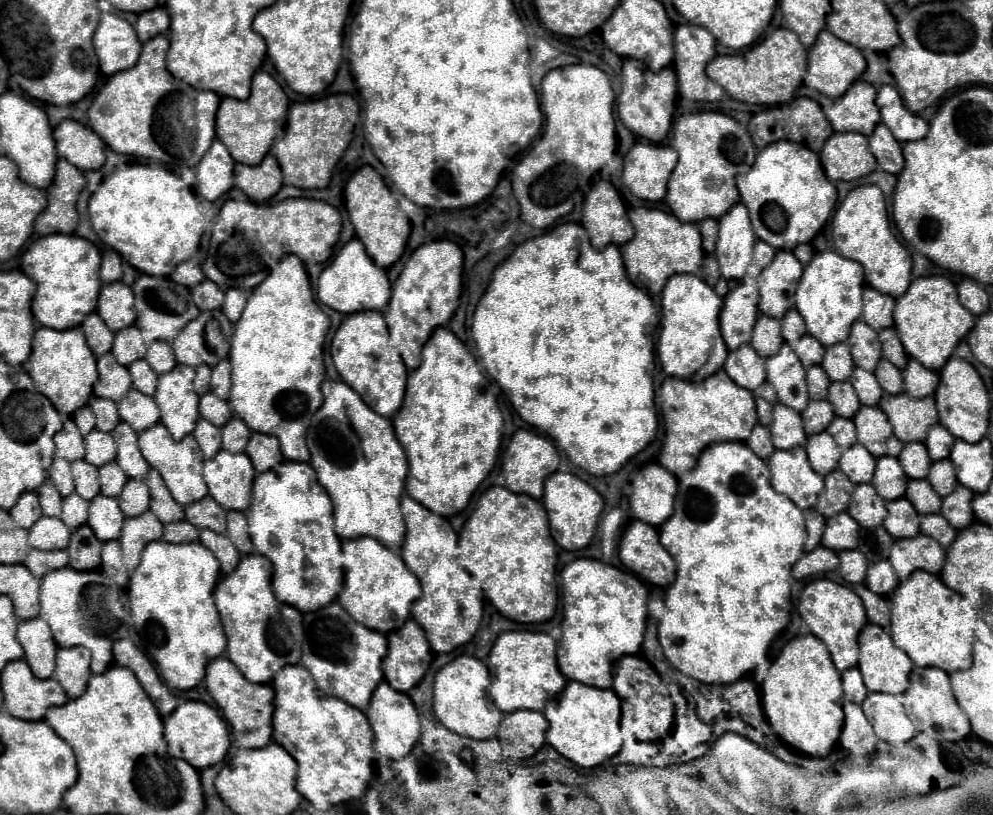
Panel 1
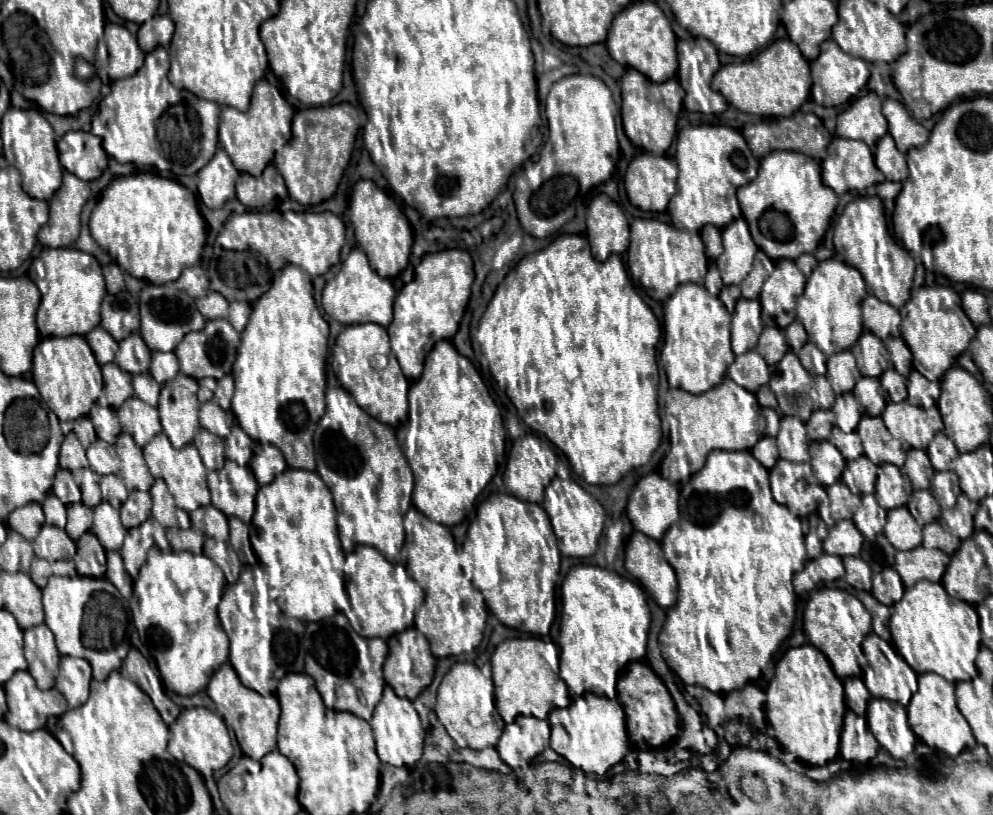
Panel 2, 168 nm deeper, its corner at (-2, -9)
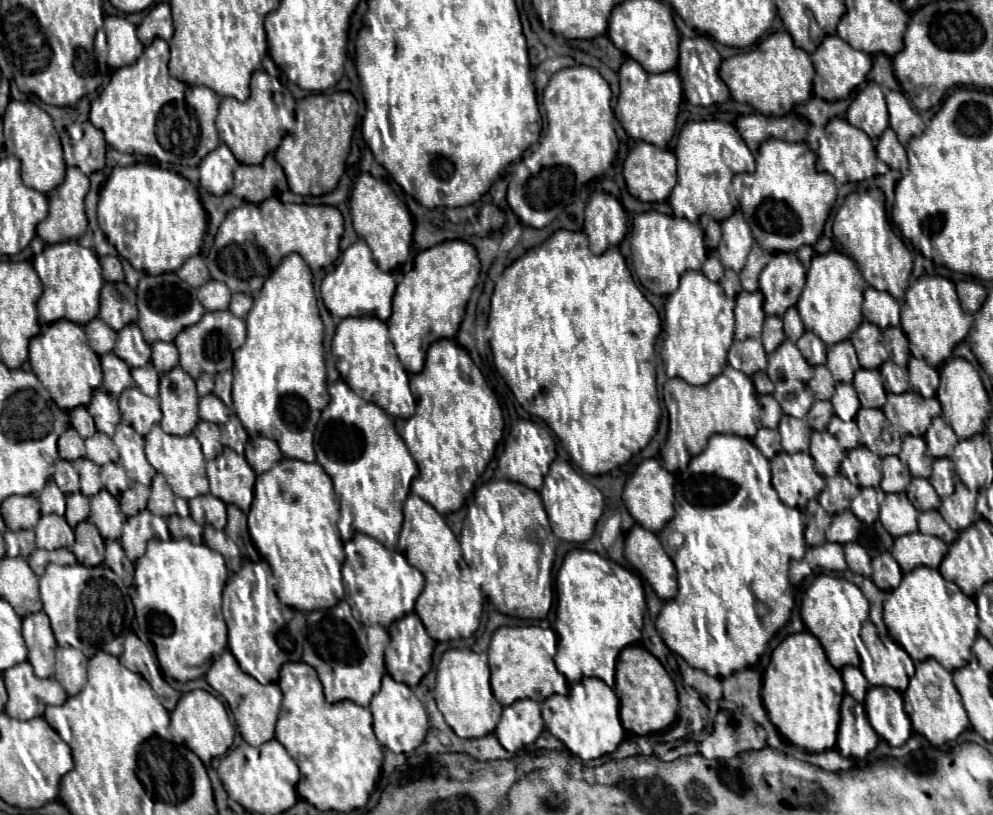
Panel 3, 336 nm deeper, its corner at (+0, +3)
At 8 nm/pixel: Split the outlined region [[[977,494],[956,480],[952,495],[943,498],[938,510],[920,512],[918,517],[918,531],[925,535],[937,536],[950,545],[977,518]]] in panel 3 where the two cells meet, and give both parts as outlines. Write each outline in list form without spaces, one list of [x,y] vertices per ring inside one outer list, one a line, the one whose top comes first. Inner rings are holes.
[[[956,480],[954,492],[942,499],[938,512],[953,531],[960,533],[972,525],[977,518],[975,511],[977,499],[976,493],[969,491],[965,484]]]
[[[938,510],[919,513],[918,531],[925,533],[925,535],[937,536],[938,539],[944,540],[945,544],[948,545],[958,537],[958,532],[953,531],[949,524],[945,523]]]

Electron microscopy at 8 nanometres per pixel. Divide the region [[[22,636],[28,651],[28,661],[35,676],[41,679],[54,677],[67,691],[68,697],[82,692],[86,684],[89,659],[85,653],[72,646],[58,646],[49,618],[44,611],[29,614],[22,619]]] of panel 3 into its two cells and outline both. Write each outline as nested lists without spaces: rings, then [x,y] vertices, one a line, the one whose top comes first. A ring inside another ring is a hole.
[[[44,611],[29,614],[22,619],[22,636],[35,676],[41,679],[54,677],[58,645]]]
[[[58,646],[55,657],[54,678],[67,691],[68,697],[82,692],[90,658],[72,646]]]

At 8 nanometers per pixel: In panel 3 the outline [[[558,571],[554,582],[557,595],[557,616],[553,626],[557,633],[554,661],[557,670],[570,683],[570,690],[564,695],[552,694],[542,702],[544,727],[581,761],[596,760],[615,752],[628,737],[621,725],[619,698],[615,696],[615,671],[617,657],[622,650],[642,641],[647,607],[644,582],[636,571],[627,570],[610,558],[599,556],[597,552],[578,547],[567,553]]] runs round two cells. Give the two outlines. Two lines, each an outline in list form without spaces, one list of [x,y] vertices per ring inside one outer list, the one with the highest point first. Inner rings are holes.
[[[578,547],[567,553],[558,571],[554,582],[557,595],[557,616],[553,626],[557,633],[555,667],[570,685],[578,684],[584,678],[598,678],[609,686],[615,686],[617,657],[625,647],[642,641],[647,607],[643,579],[636,571],[627,570],[610,558]]]
[[[584,678],[578,684],[570,685],[569,693],[560,695],[552,694],[542,702],[542,717],[544,727],[552,736],[565,744],[568,752],[580,758],[581,761],[596,760],[605,754],[615,752],[619,744],[628,737],[620,720],[619,698],[615,696],[615,686],[605,684],[598,678]]]

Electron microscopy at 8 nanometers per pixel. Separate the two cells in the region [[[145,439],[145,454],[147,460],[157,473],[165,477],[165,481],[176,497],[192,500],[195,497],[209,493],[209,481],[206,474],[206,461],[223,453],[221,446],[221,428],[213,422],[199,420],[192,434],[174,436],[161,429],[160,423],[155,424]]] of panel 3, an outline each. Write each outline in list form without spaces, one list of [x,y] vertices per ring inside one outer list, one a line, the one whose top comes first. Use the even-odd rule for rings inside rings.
[[[199,420],[192,433],[193,436],[197,437],[199,444],[201,444],[202,454],[206,461],[220,456],[223,453],[221,428],[219,428],[218,424]]]
[[[160,423],[155,424],[145,439],[145,454],[147,460],[157,473],[165,477],[165,481],[176,497],[192,500],[195,497],[209,493],[209,481],[206,474],[206,460],[202,454],[201,444],[192,434],[174,436],[161,429]]]

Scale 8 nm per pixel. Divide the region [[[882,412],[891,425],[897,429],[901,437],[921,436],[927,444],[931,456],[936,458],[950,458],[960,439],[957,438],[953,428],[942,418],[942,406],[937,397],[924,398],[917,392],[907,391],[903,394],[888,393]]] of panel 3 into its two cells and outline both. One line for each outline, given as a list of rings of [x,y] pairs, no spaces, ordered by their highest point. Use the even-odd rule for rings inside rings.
[[[917,392],[888,393],[882,412],[901,437],[924,436],[931,421],[942,415],[937,397],[924,398]]]
[[[937,416],[931,421],[927,432],[922,436],[927,444],[927,449],[931,456],[936,458],[950,458],[960,439],[957,438],[953,428],[943,420],[942,416]]]

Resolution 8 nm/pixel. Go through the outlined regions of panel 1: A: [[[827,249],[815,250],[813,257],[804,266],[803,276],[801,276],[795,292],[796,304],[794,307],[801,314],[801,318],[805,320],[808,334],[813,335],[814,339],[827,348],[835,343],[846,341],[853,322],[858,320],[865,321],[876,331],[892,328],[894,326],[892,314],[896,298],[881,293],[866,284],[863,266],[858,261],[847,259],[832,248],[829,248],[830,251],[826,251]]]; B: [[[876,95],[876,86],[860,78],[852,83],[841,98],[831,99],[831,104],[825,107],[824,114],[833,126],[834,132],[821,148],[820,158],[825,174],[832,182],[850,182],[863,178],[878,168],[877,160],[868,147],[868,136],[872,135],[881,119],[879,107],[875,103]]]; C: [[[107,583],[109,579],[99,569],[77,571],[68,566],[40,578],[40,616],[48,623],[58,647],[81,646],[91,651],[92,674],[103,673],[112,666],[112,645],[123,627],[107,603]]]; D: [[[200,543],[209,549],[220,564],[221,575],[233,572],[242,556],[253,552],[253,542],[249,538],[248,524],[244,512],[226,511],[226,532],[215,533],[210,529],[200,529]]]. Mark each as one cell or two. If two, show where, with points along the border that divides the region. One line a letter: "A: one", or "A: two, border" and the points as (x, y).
A: two, border (865, 283), (861, 290), (862, 308), (859, 316), (860, 319)
B: two, border (834, 132), (856, 131), (867, 136)
C: one
D: two, border (224, 533), (232, 544), (242, 555)

